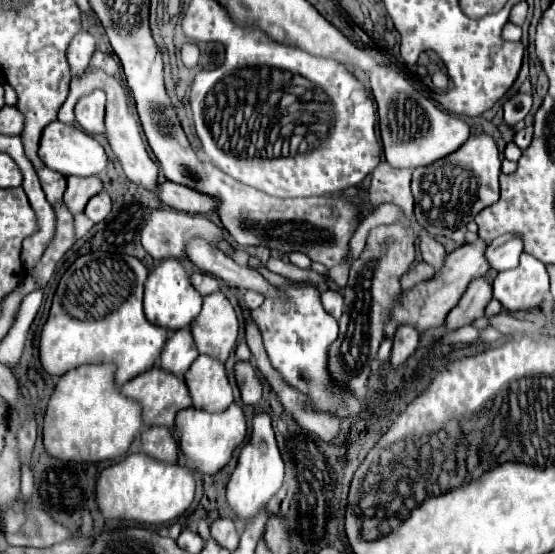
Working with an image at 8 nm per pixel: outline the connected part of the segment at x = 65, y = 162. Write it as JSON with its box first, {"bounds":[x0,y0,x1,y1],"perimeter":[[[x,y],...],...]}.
{"bounds":[38,120,108,178],"perimeter":[[[58,120],[44,128],[38,154],[40,154],[42,162],[44,162],[48,168],[64,174],[66,178],[68,178],[68,176],[80,176],[80,178],[98,176],[98,174],[106,168],[106,164],[108,164],[108,156],[106,156],[104,148],[102,148],[92,136],[88,136],[84,130],[80,130],[80,128],[76,128],[76,126],[62,124],[62,122],[58,122]]]}

